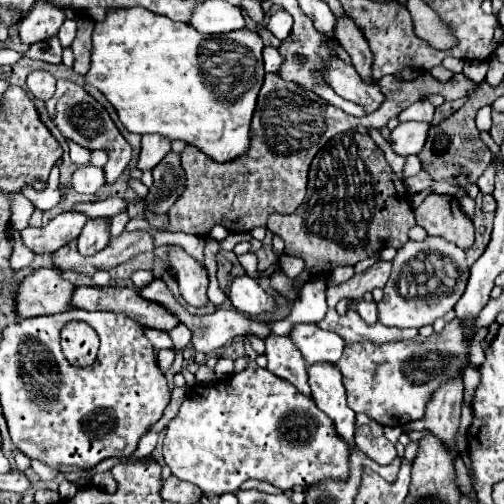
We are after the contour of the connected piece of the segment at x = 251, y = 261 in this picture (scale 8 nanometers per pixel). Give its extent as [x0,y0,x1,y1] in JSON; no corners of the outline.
[237,253,257,277]

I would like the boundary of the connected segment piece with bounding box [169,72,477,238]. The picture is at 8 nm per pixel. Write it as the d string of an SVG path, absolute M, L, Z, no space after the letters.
M429 72L425 76L417 76L411 82L399 82L395 76L385 76L377 84L385 94L385 102L381 104L381 108L373 114L367 114L365 118L353 118L331 106L311 90L287 82L277 74L265 74L251 124L251 148L245 156L233 162L219 164L207 158L195 146L185 146L185 150L181 152L181 166L185 168L187 182L183 194L169 210L169 230L205 238L215 224L221 224L231 234L239 234L251 232L257 226L265 226L267 218L273 212L293 214L305 198L311 160L335 134L347 132L355 126L383 128L391 118L399 116L421 96L441 94L445 100L457 100L473 92L477 86L461 74L455 74L453 80L441 84Z

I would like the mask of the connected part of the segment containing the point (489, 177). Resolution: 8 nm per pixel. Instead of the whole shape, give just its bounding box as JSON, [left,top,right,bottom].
[477,164,493,194]

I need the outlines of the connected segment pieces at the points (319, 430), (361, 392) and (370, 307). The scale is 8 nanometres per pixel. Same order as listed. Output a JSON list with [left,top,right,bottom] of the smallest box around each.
[[163,362,349,494],[335,320,469,426],[355,300,377,324]]

